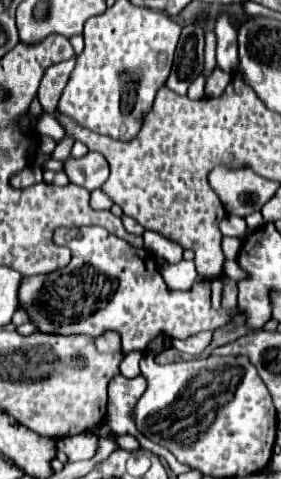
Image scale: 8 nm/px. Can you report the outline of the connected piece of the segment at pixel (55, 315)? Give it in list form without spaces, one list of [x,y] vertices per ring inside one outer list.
[[[102,227],[66,229],[66,247],[72,249],[72,261],[66,267],[56,269],[48,275],[22,277],[22,283],[18,289],[18,307],[24,305],[24,309],[28,309],[28,317],[32,317],[32,323],[36,325],[36,331],[40,333],[62,333],[62,335],[84,333],[90,337],[100,337],[106,331],[116,331],[122,343],[126,345],[122,347],[122,353],[126,355],[130,351],[144,353],[146,347],[158,335],[168,335],[170,339],[186,339],[200,331],[218,329],[230,323],[236,315],[240,315],[238,307],[212,309],[208,277],[198,277],[198,281],[188,291],[168,289],[154,261],[154,255],[150,255],[146,249],[132,247],[128,241],[114,237]]]

